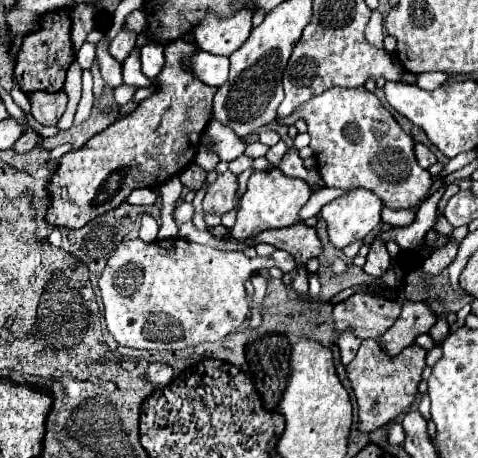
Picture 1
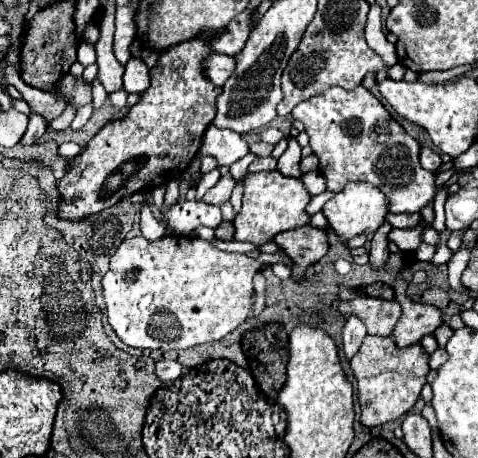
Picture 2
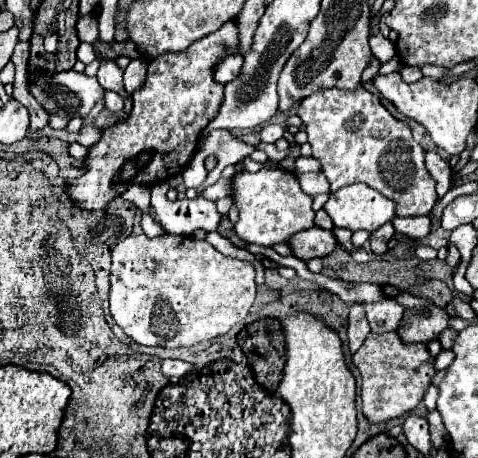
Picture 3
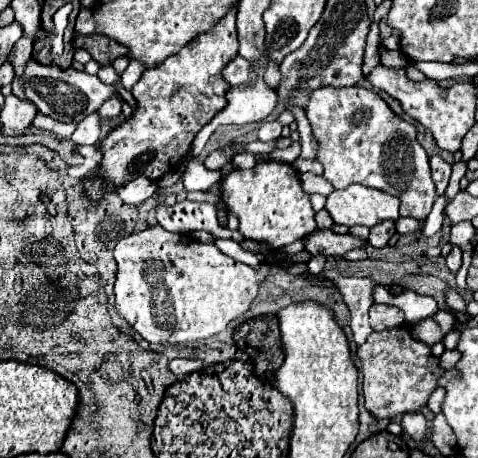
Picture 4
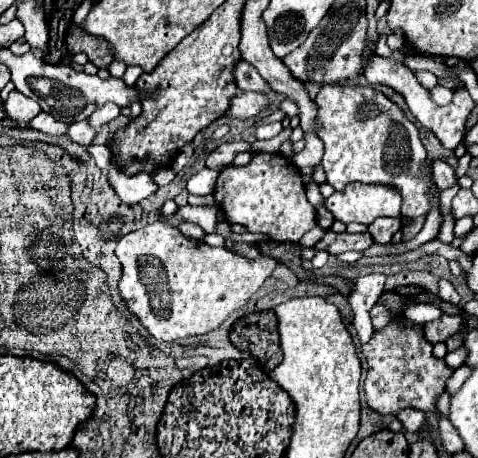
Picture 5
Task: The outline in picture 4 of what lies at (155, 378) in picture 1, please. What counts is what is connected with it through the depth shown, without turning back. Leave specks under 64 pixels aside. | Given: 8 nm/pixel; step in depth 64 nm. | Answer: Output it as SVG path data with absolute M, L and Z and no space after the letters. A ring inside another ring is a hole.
M176 358L176 360L170 360L170 370L182 378L182 376L188 376L190 372L196 372L204 366L202 360L186 360L186 358Z

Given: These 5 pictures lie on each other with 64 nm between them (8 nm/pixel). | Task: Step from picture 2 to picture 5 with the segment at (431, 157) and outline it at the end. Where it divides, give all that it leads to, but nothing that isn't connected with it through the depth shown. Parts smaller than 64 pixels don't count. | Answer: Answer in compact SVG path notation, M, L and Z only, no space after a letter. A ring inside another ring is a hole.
M442 160L432 162L432 180L434 180L434 184L436 184L440 190L450 188L450 186L454 186L454 184L458 182L454 168L450 168L450 166L448 166L446 162L442 162Z

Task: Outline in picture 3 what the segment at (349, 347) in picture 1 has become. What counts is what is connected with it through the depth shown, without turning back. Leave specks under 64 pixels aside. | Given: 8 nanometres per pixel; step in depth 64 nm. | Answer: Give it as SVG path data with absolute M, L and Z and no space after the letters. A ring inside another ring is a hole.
M364 302L350 304L350 316L348 316L348 346L350 346L350 352L356 352L364 344L368 334L370 334L370 328L368 328L368 320L364 316Z

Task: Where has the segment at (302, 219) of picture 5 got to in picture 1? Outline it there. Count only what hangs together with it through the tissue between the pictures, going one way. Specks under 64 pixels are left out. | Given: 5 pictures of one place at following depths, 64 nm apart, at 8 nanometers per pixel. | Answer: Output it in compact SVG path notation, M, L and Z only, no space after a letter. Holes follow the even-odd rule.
M272 168L268 172L252 172L250 180L248 180L248 190L240 200L240 208L238 208L238 218L234 228L230 230L230 236L236 240L254 240L254 236L258 236L264 230L272 230L272 228L286 228L292 224L298 224L300 220L300 210L302 206L308 202L312 190L304 180L298 178L288 178L284 176L278 168Z

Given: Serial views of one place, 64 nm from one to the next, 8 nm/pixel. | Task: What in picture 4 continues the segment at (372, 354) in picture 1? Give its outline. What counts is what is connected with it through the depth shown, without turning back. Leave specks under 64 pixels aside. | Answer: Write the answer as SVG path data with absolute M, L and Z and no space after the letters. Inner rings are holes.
M404 324L384 332L372 332L358 348L358 356L364 368L364 404L376 418L394 418L398 414L424 408L430 394L438 388L438 378L444 374L440 360L432 356L430 346L412 338L410 328Z

